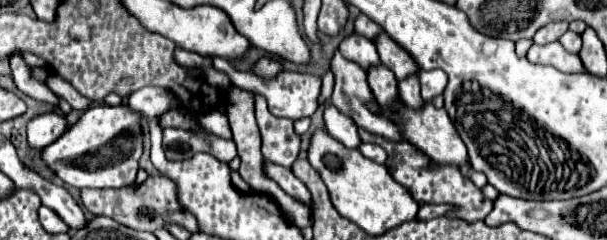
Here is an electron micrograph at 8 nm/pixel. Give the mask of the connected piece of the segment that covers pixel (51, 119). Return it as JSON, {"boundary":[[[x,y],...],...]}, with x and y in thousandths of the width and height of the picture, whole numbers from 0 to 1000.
{"boundary":[[[91,471],[64,479],[44,521],[44,596],[58,629],[68,629],[74,621],[74,604],[84,604],[87,588],[94,588],[94,571],[107,554],[107,538],[110,538],[110,504],[100,496],[97,479]]]}

